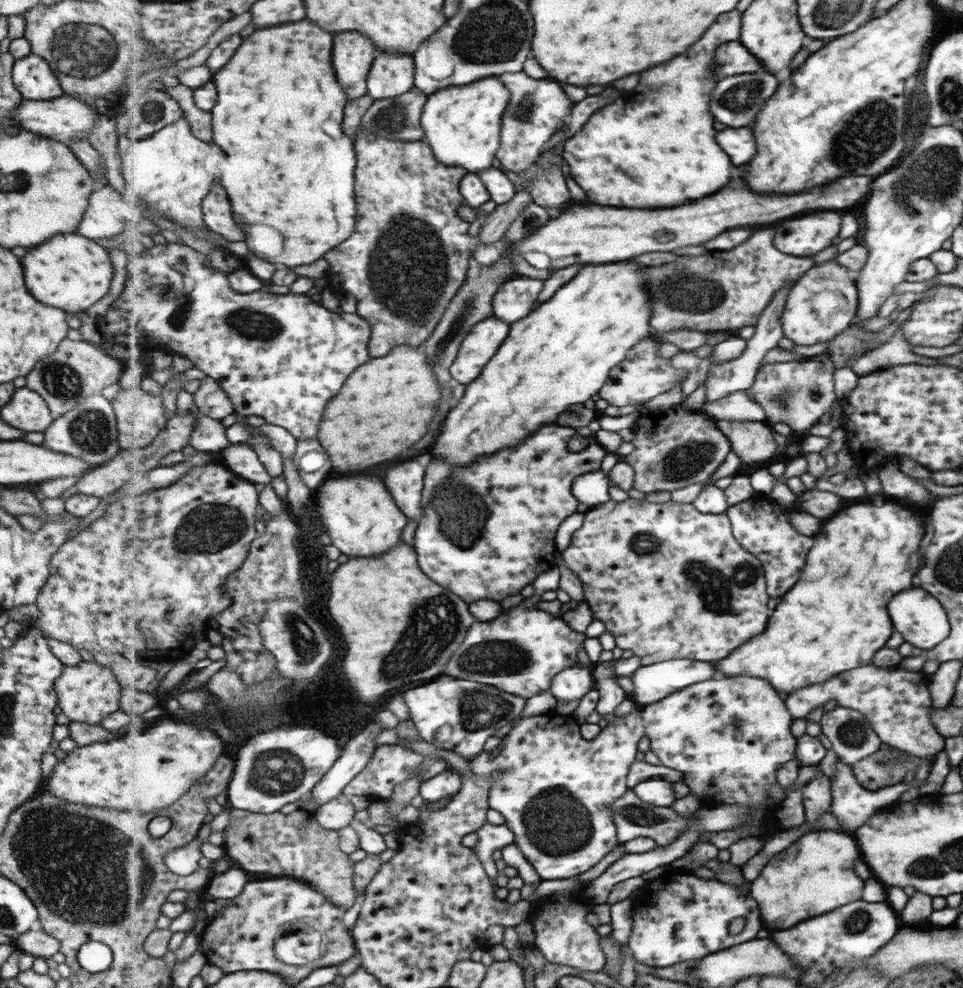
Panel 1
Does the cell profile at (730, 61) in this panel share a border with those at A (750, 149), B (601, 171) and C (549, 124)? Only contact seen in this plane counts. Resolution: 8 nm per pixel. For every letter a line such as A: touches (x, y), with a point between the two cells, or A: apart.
A: apart
B: touches (715, 56)
C: apart

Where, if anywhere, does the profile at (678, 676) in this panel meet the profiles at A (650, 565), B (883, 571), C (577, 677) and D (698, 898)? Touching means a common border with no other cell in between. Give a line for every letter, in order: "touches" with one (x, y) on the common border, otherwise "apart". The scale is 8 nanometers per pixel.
A: touches (680, 658)
B: touches (715, 668)
C: apart
D: apart

